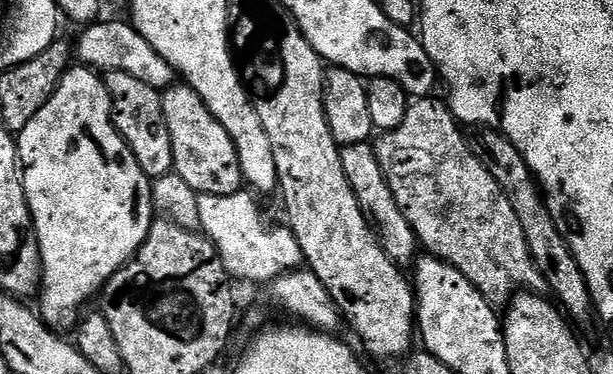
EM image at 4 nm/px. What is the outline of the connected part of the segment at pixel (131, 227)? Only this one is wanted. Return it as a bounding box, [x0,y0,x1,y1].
[16,65,156,332]

